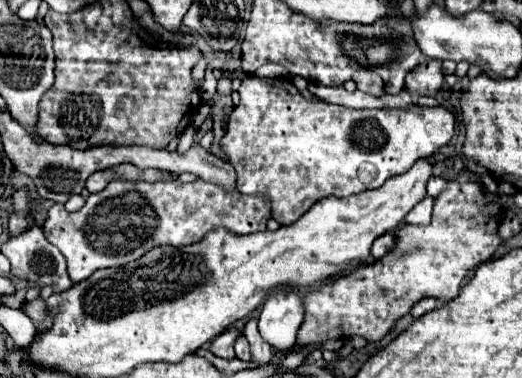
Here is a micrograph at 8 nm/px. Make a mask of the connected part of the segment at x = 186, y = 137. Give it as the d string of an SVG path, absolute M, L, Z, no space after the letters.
M189 124L188 127L181 133L177 152L184 154L193 144L193 136L195 135L194 128Z

